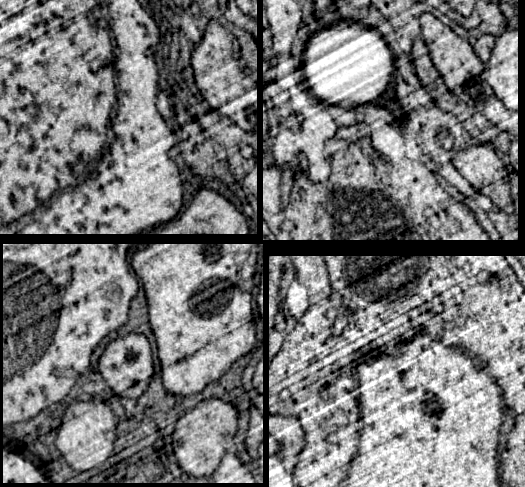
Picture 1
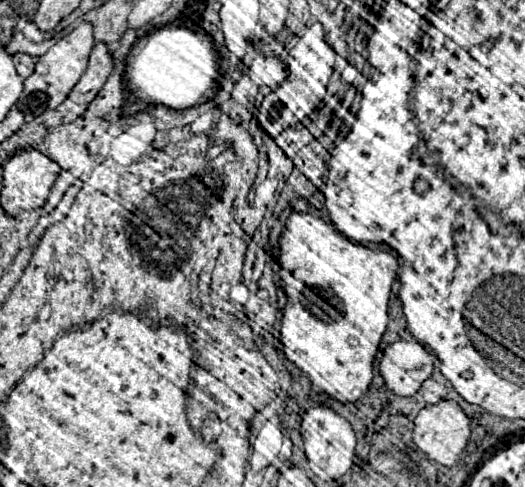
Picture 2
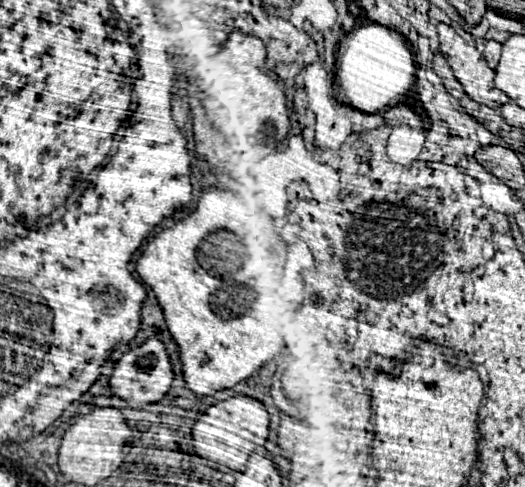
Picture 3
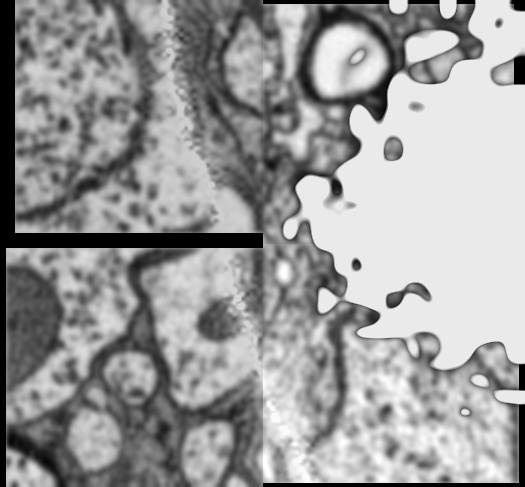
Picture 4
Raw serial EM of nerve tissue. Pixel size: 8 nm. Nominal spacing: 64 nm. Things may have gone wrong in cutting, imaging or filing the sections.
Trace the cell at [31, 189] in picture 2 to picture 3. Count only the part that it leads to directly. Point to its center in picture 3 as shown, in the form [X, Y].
[500, 159]

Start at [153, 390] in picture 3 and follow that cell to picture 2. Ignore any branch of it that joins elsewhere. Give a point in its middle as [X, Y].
[404, 365]

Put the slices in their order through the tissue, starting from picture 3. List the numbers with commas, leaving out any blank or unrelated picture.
3, 1, 4, 2

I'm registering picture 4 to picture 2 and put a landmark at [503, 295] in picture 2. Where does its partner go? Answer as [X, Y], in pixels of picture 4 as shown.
[19, 286]

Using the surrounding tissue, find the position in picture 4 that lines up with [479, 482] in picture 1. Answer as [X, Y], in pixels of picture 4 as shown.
[484, 476]

